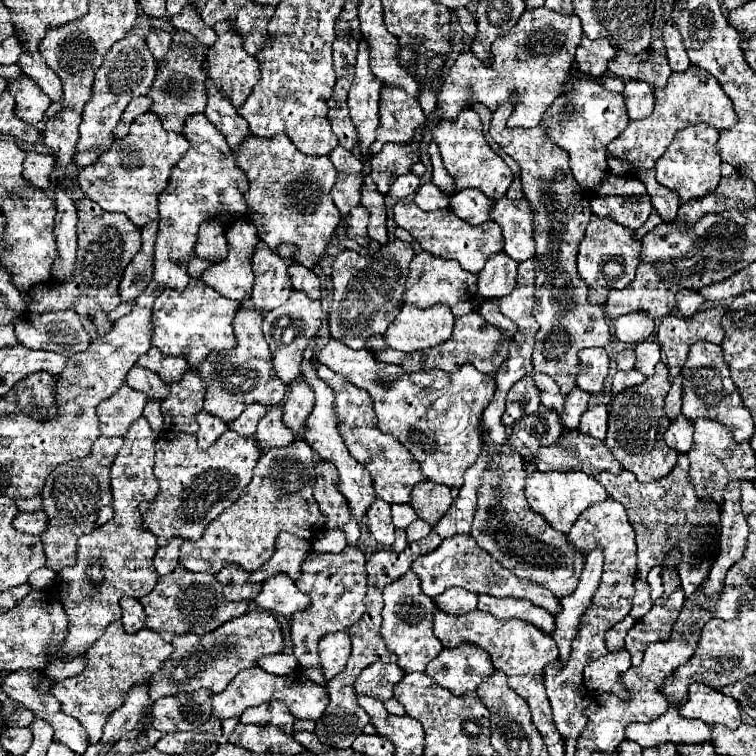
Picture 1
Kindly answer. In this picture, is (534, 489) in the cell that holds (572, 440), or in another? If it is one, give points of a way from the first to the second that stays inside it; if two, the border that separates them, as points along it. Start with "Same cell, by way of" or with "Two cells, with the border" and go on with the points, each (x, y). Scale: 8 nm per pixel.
Two cells, with the border (533, 469), (541, 471), (542, 473), (581, 471), (587, 473), (588, 475), (594, 475)

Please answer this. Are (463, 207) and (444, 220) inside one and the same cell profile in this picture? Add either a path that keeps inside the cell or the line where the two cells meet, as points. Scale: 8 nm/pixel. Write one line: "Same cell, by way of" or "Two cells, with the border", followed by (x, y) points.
Two cells, with the border (449, 208), (452, 209), (453, 214), (456, 214), (457, 218), (463, 219), (466, 223), (470, 223), (473, 226), (484, 224), (489, 220)

